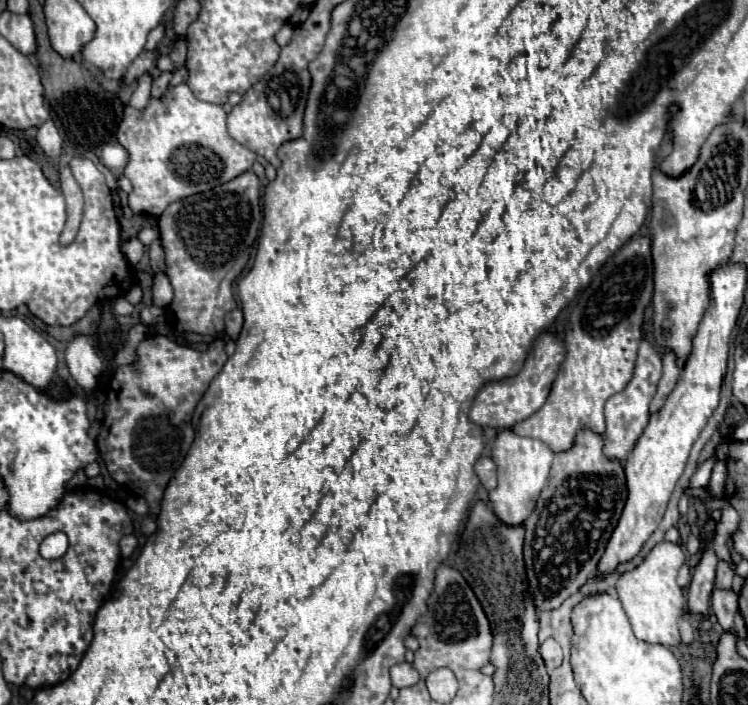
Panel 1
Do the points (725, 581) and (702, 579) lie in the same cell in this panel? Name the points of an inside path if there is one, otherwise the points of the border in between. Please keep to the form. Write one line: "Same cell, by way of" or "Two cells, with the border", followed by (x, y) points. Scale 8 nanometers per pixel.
Two cells, with the border (714, 587), (716, 579), (716, 566), (720, 560)

